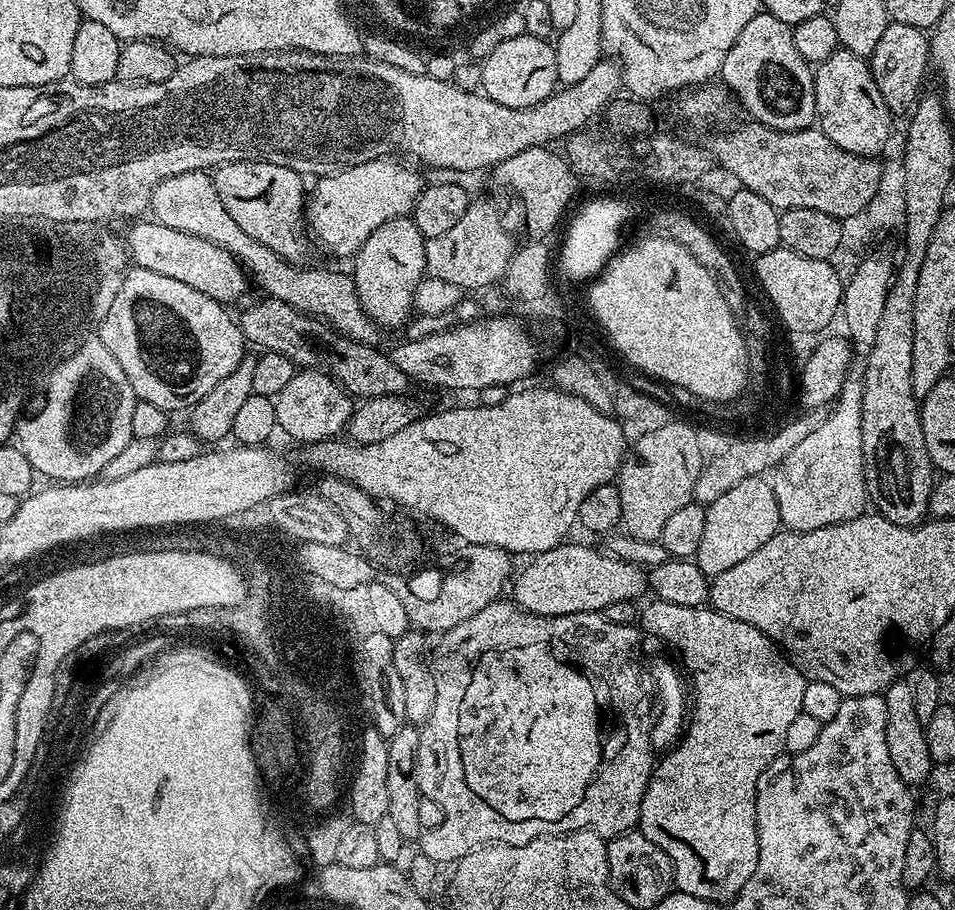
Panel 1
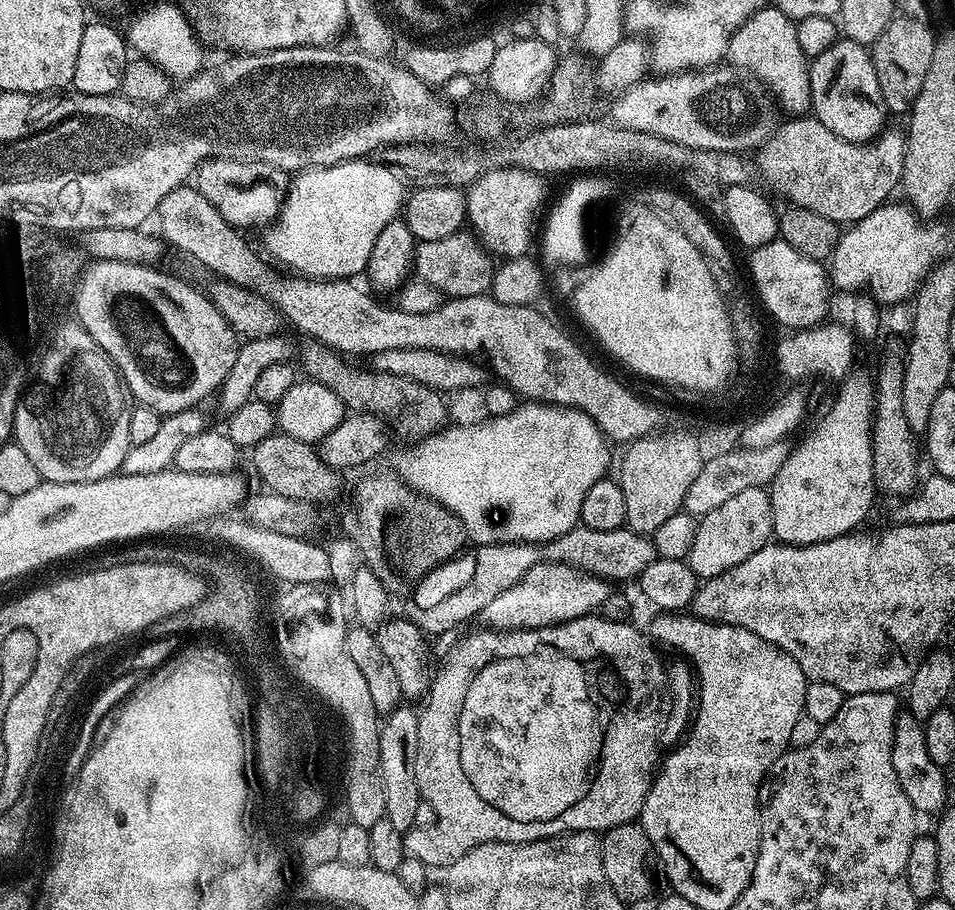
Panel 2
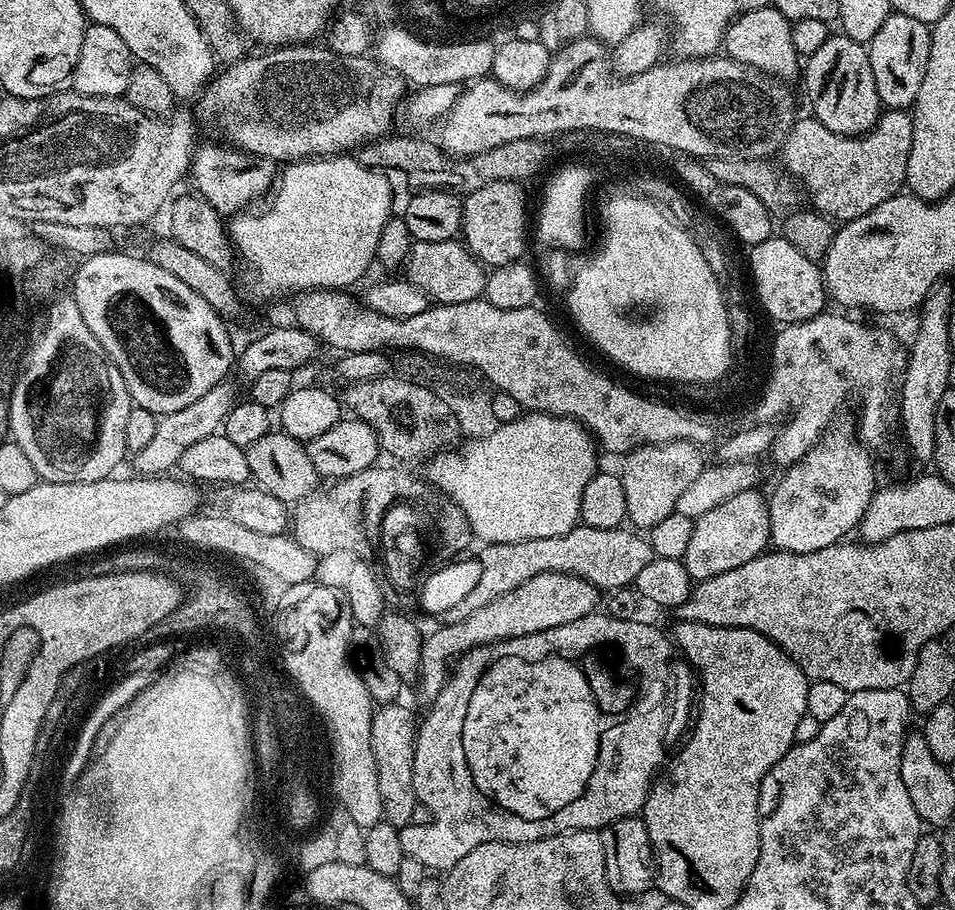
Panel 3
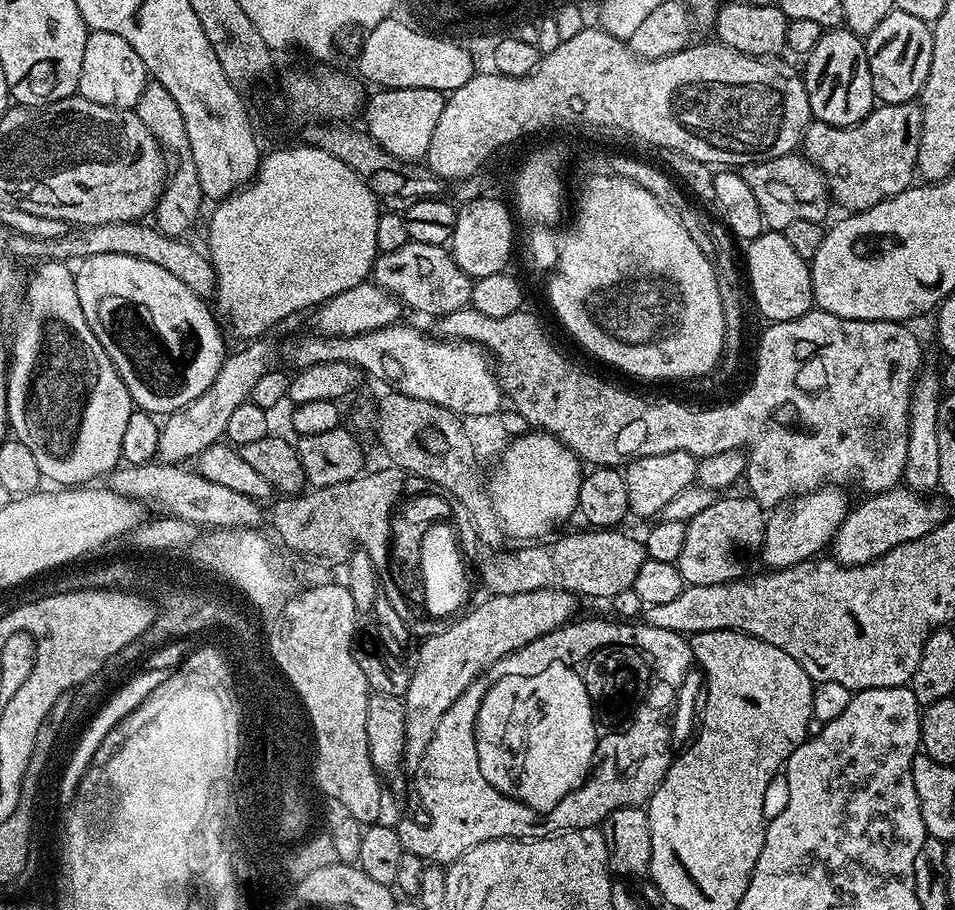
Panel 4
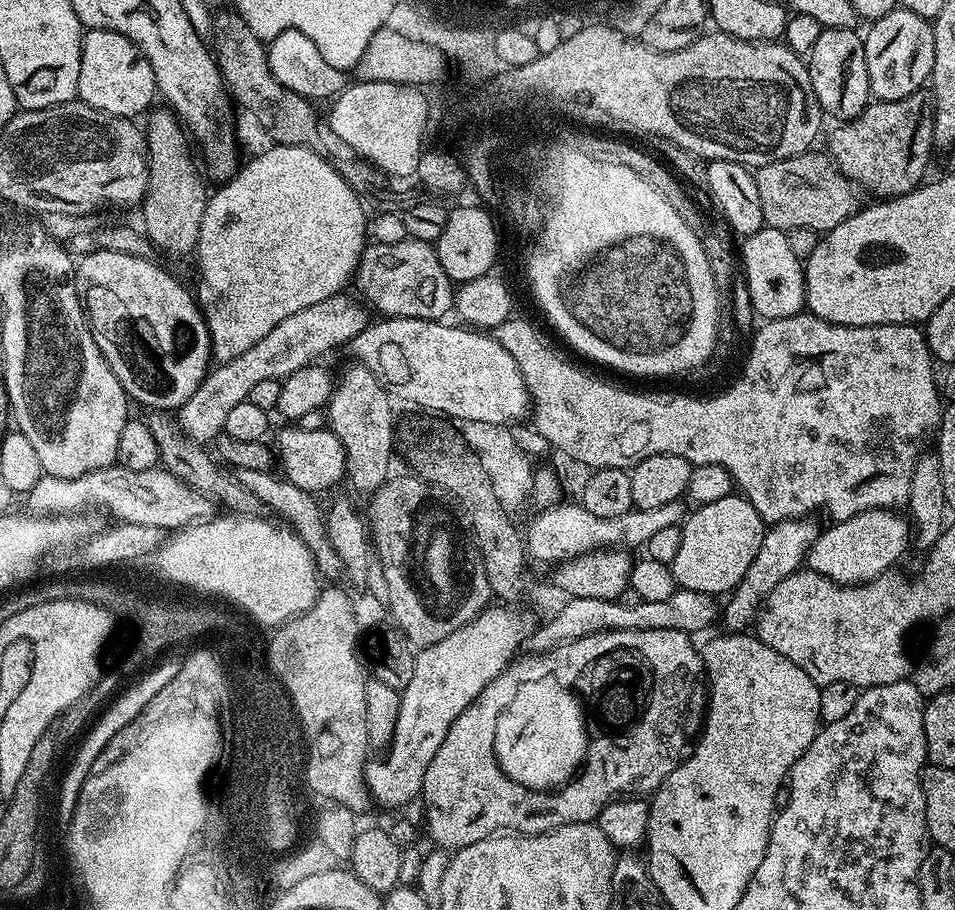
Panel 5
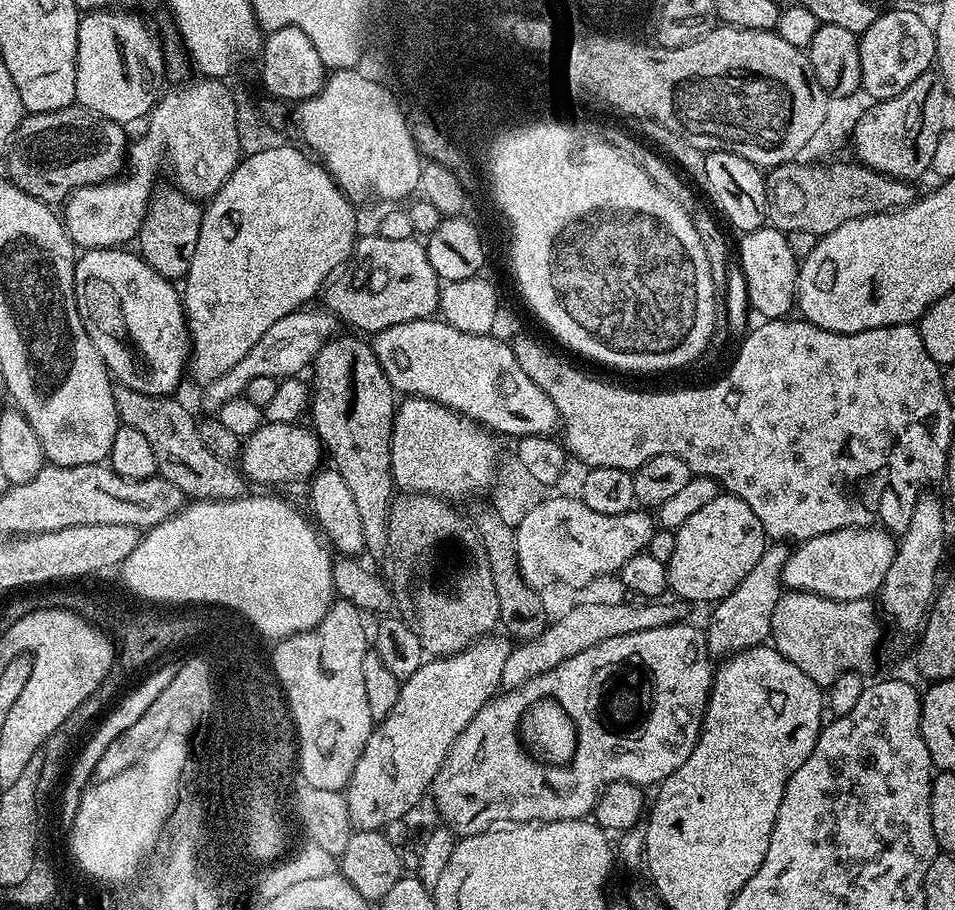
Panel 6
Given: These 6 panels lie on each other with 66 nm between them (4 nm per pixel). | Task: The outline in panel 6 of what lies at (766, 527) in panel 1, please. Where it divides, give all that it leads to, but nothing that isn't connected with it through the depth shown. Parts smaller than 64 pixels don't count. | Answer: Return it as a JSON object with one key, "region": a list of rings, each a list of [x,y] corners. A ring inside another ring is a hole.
{"region":[[[721,494],[714,498],[714,502],[709,502],[707,506],[702,506],[702,510],[697,510],[691,518],[686,518],[682,526],[675,529],[676,541],[674,542],[674,555],[668,563],[668,586],[671,595],[681,601],[688,600],[709,600],[715,602],[726,598],[750,570],[754,570],[758,558],[762,558],[766,547],[766,537],[762,530],[762,522],[758,522],[758,517],[754,515],[754,510],[742,498]]]}

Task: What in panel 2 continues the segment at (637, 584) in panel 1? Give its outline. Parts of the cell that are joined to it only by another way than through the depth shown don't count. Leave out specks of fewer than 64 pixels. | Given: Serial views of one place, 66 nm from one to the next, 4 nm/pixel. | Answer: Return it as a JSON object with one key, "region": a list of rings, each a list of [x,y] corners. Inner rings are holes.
{"region":[[[548,558],[548,561],[545,559],[530,566],[520,581],[494,598],[488,606],[486,618],[492,623],[489,625],[498,630],[550,628],[553,624],[565,624],[567,620],[579,616],[593,615],[602,608],[613,591],[613,585],[602,576],[573,564]]]}

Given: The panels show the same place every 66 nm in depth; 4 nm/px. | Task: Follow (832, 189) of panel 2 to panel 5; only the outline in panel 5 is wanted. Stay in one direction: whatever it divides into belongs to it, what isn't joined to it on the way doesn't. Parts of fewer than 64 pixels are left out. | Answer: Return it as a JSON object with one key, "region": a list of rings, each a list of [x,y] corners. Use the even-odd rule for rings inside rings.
{"region":[[[921,90],[901,100],[876,100],[869,103],[860,115],[841,123],[828,136],[827,151],[836,167],[844,176],[849,176],[859,184],[865,193],[873,192],[876,198],[904,196],[920,187],[925,179],[924,171],[932,160],[934,153],[934,101],[927,91]]]}

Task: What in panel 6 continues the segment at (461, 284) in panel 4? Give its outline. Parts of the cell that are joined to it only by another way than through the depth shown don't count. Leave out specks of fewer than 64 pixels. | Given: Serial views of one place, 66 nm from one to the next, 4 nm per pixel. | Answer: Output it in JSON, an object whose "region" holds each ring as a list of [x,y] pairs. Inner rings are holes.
{"region":[[[379,234],[361,235],[356,247],[352,249],[347,264],[339,269],[335,278],[327,281],[322,292],[323,307],[335,314],[341,321],[353,324],[361,333],[377,334],[396,323],[426,319],[440,307],[440,289],[442,281],[434,266],[430,266],[427,247],[413,238],[402,242],[390,242],[390,238],[382,238]]]}

